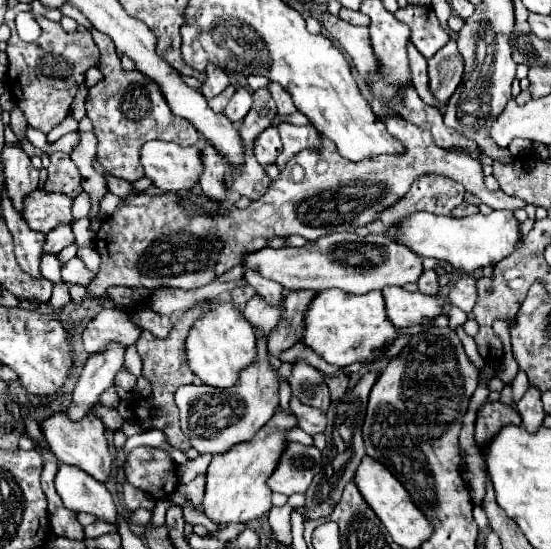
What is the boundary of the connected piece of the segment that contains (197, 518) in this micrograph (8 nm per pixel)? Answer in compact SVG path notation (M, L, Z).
M185 506L185 508L183 508L183 514L185 514L185 520L191 522L191 524L203 524L207 530L213 530L213 532L221 530L221 526L213 526L213 522L209 522L209 518L207 518L205 514L193 510L191 506Z

